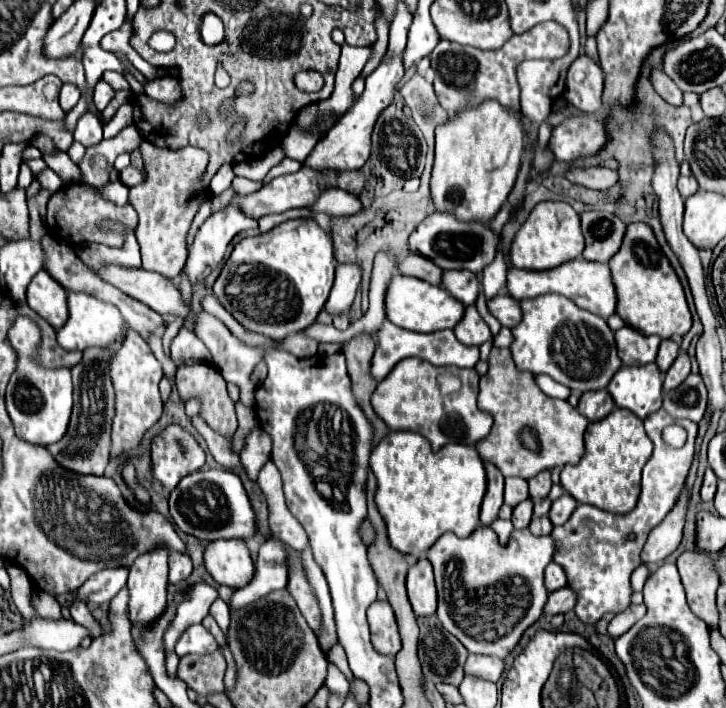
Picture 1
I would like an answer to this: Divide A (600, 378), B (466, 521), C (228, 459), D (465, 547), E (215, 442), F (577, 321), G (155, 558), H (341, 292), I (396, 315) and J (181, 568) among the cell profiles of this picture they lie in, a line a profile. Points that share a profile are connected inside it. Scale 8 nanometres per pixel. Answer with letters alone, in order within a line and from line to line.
A F
B
C E
D
G
H
I
J

